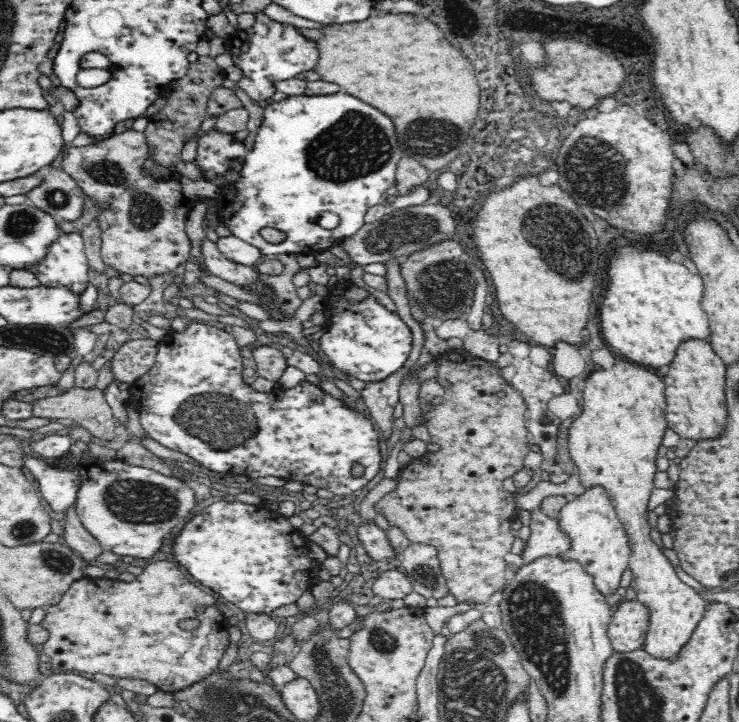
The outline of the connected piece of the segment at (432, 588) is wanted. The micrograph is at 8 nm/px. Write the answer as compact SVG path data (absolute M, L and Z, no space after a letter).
M412 543L402 552L399 561L402 572L412 582L413 592L421 594L426 599L436 600L449 594L436 547Z

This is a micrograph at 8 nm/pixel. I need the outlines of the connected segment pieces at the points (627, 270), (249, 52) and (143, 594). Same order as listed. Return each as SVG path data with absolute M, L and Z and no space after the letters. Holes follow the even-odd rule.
M628 244L612 250L608 262L608 288L600 304L600 332L608 346L632 363L656 370L668 366L676 349L686 340L712 340L708 315L701 307L704 283L701 275L692 274L686 264L674 262L660 250L644 244Z
M264 12L254 13L256 23L250 29L240 29L227 41L234 66L244 74L237 86L254 101L266 101L277 91L276 82L295 78L296 75L314 70L318 60L316 42L308 40L294 26L271 20Z
M169 561L147 562L144 572L134 582L118 579L84 578L76 580L62 595L60 602L45 607L41 625L49 632L49 639L42 644L42 652L50 658L47 671L90 672L117 678L140 678L147 680L159 690L175 693L193 685L218 668L229 646L228 619L216 608L216 597L206 594L202 587L192 584L186 574ZM197 618L199 627L191 631L180 628L178 622Z

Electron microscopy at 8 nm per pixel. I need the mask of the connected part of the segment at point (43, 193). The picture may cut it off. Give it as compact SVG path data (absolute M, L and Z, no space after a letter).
M51 165L40 172L36 172L36 176L42 178L42 183L25 194L27 196L26 202L47 212L57 220L72 221L82 216L85 194L72 177L60 168L54 168Z

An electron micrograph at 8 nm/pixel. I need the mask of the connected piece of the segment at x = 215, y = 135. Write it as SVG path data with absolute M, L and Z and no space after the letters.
M217 130L200 138L194 164L200 169L203 179L210 181L214 176L223 176L227 182L240 176L243 160L248 152L242 141L234 141L233 135Z

